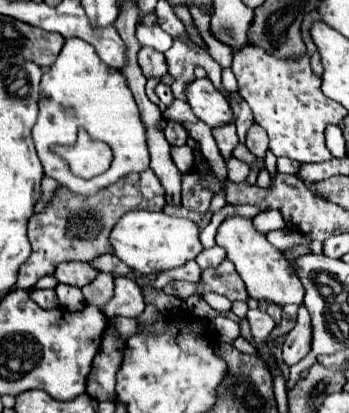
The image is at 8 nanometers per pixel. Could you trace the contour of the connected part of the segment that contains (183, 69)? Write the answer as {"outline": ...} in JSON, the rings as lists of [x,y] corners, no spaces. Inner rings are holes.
{"outline":[[[176,37],[174,45],[164,55],[168,61],[168,73],[174,75],[174,79],[176,79],[172,85],[172,93],[176,99],[186,99],[184,97],[184,85],[194,79],[194,63],[202,65],[208,71],[208,77],[212,79],[216,89],[220,89],[228,97],[228,93],[220,85],[222,67],[208,55],[206,47],[198,45],[192,37],[188,37],[188,39]]]}

